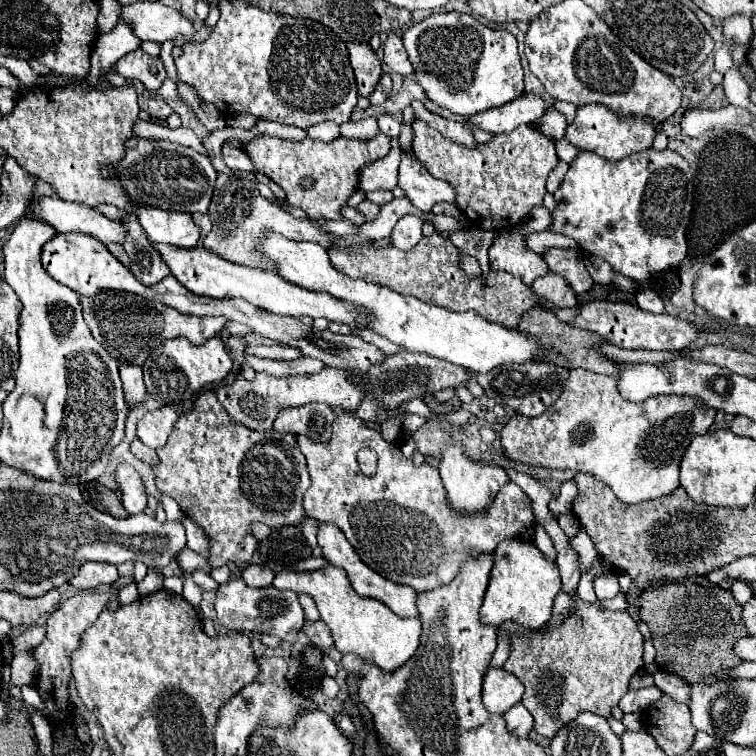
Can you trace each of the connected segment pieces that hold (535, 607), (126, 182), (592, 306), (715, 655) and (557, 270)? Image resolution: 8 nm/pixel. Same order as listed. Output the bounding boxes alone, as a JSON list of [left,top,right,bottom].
[[481,538,561,630],[119,138,217,214],[569,302,701,350],[641,582,745,684],[543,248,593,294]]

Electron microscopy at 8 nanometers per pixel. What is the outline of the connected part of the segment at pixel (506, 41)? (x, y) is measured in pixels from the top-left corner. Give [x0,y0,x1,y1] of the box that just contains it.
[403,14,523,116]

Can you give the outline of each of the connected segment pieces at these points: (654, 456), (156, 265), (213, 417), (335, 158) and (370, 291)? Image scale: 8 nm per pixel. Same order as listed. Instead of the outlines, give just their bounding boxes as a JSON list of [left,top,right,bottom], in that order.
[[501,368,715,504],[123,212,169,286],[153,392,309,568],[243,132,391,220],[255,232,549,372]]

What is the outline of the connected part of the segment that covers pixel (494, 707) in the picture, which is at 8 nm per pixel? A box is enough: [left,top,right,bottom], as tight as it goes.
[483,668,523,714]

